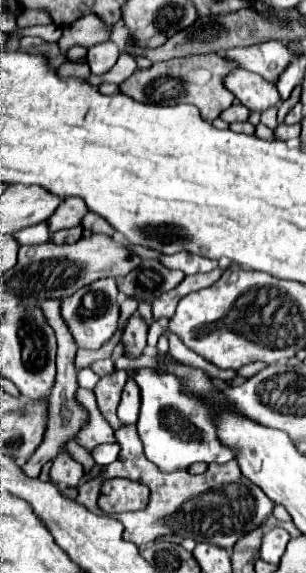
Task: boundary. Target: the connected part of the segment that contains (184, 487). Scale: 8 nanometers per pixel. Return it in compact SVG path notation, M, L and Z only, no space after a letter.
M133 424L121 426L115 432L115 438L121 446L117 460L109 466L103 466L101 474L97 478L91 478L79 486L77 502L81 502L85 508L99 514L97 498L99 498L99 490L105 480L129 478L129 480L137 480L137 482L143 482L145 486L149 486L151 494L149 494L149 502L147 502L145 510L115 516L125 526L123 538L127 542L141 546L141 544L153 542L159 536L177 534L179 538L191 538L195 542L207 542L207 544L215 544L221 548L233 548L241 536L263 526L273 512L275 504L263 494L261 488L253 486L241 474L237 460L231 460L225 464L211 464L207 468L207 472L199 474L199 476L191 476L185 470L165 474L165 472L157 470L157 466L153 466L145 458L141 440L137 438L137 430Z

